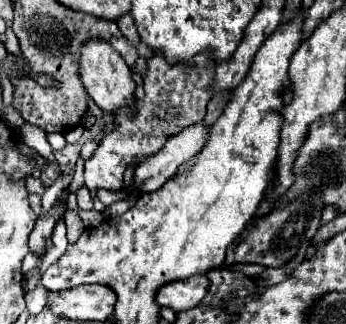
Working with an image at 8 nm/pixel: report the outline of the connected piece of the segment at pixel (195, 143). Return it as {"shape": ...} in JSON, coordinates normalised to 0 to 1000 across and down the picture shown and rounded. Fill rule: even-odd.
{"shape":[[[566,380],[514,410],[509,423],[497,423],[497,435],[486,435],[486,448],[474,448],[474,460],[462,460],[451,485],[439,485],[439,497],[422,497],[416,509],[405,509],[405,522],[387,528],[405,590],[410,596],[451,590],[486,552],[497,552],[526,503],[578,472],[601,429],[601,410],[607,410],[601,386]]]}

